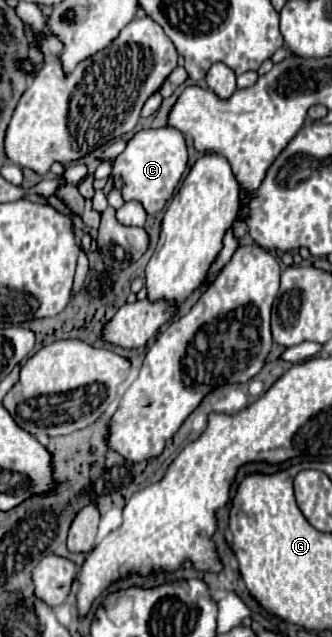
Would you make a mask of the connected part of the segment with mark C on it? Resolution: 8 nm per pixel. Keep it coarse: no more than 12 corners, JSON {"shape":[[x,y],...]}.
{"shape":[[142,129],[112,163],[124,201],[164,209],[188,165],[184,135]]}

